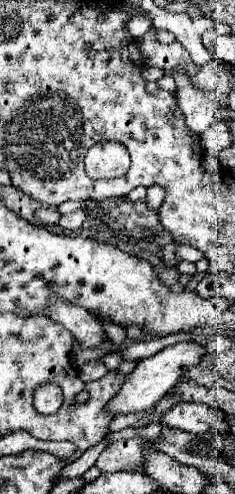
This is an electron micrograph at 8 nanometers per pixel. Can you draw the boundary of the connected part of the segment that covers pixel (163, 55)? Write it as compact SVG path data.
M150 25L148 33L138 43L140 43L140 53L144 53L144 59L148 65L156 65L160 69L182 65L190 75L196 71L196 65L192 63L188 51L178 41L170 43L168 47L156 39L154 25Z

